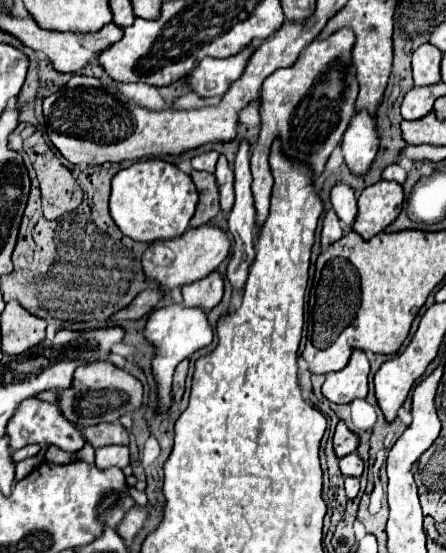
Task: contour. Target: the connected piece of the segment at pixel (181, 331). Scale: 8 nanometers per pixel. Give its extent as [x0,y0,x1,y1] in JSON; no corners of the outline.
[143,305,213,413]

